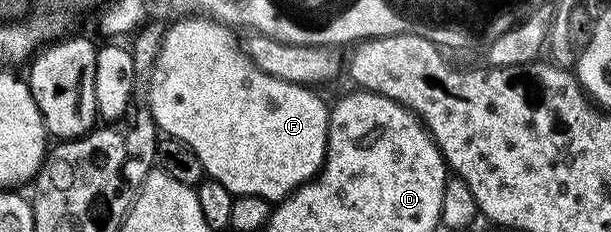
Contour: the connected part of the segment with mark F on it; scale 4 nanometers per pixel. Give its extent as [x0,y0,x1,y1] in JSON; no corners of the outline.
[146,16,330,204]

